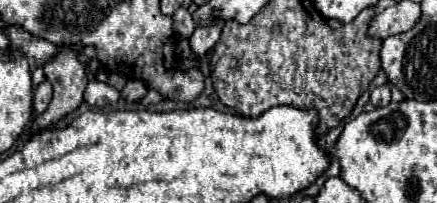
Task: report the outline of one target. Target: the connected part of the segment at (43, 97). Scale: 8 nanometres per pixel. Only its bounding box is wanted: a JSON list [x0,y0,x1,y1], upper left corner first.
[33,80,53,114]

